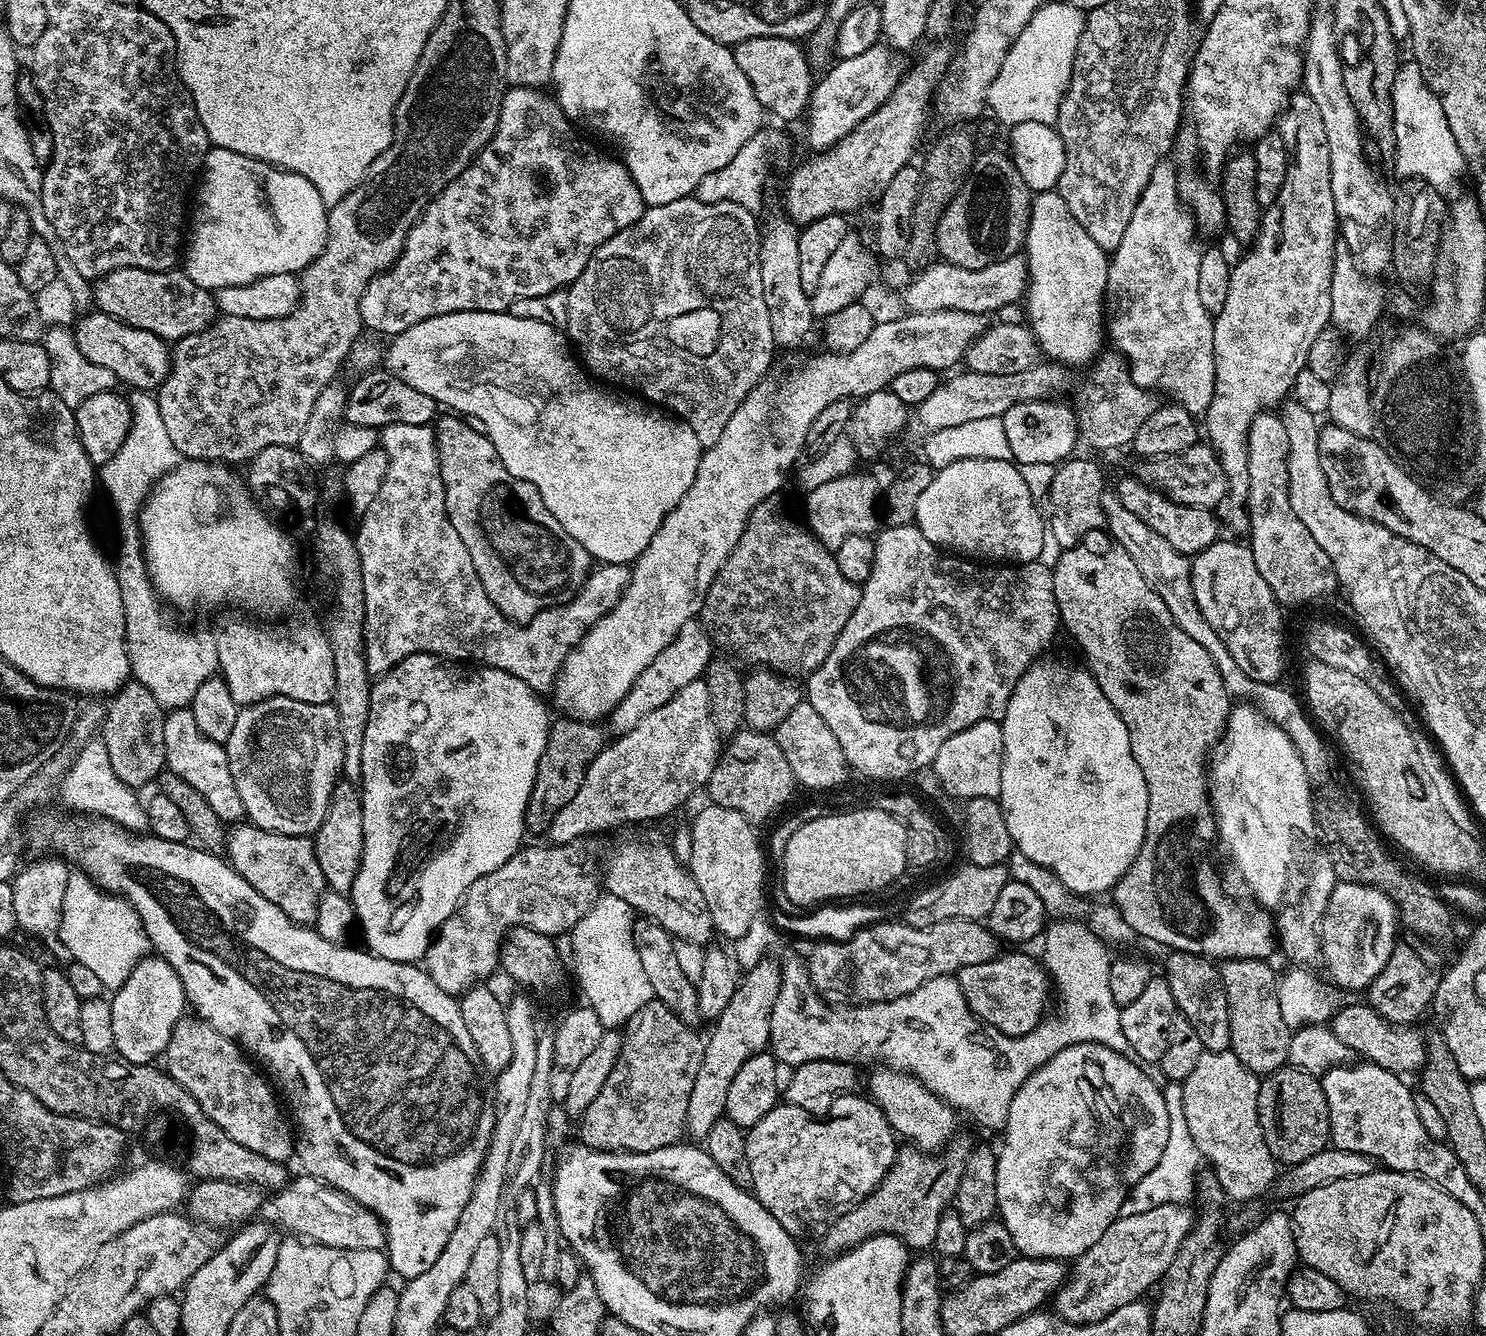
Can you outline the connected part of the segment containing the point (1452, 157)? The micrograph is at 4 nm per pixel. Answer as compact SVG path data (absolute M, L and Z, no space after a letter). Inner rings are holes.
M1415 62L1401 63L1394 74L1392 105L1396 152L1390 157L1390 164L1404 180L1424 180L1438 191L1451 194L1456 188L1456 179L1466 172L1462 150L1458 150L1458 142L1454 142L1454 134L1450 132L1450 122L1446 122L1446 114L1442 114L1442 102L1438 102Z

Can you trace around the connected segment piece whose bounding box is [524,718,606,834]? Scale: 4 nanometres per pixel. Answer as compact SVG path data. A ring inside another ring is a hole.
M558 718L551 721L548 730L548 745L536 767L536 781L528 799L528 809L524 815L527 831L547 833L550 822L554 822L558 810L578 794L586 770L594 762L597 754L606 746L604 732L599 723L590 720Z

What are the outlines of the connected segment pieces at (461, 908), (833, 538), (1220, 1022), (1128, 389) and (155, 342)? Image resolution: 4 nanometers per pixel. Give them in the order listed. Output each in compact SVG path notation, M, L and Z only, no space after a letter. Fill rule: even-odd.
M583 843L565 844L563 846L547 846L548 848L528 848L521 847L519 852L512 855L506 862L502 862L502 866L498 866L498 870L494 870L490 874L486 874L482 878L478 878L478 882L474 882L474 886L470 886L470 890L466 890L463 900L456 908L456 912L450 916L436 931L436 935L432 937L432 944L428 947L428 953L425 954L422 961L423 967L426 969L428 976L434 978L434 982L438 982L438 986L442 990L446 990L451 996L459 997L470 988L475 988L484 980L492 971L500 968L500 947L504 944L504 938L508 935L511 928L518 926L526 926L530 930L538 930L542 934L553 938L560 938L560 935L571 933L573 926L579 922L586 914L586 910L590 910L593 900L596 899L602 888L602 876L598 871L598 860L592 857L592 852L588 848L583 848Z
M849 474L839 476L830 482L822 482L822 486L811 489L807 493L808 501L804 504L804 512L808 515L807 527L820 543L829 550L834 550L846 542L851 536L867 536L878 528L878 501L882 496L882 484L872 476L856 476Z
M1172 950L1167 955L1162 972L1174 994L1177 1013L1185 1016L1190 1022L1190 1026L1194 1026L1204 1051L1229 1051L1232 1046L1230 1042L1230 1006L1219 967L1209 957L1199 956L1193 952Z
M1115 350L1101 351L1091 365L1088 377L1080 388L1080 401L1075 401L1076 426L1079 435L1088 444L1096 448L1120 448L1131 445L1138 426L1150 418L1158 406L1155 395L1147 388L1140 388L1132 381L1123 356ZM1153 396L1153 397L1152 397Z
M92 310L84 315L88 314L74 324L78 350L82 350L90 362L106 366L121 385L129 384L136 388L132 390L159 389L172 365L172 353L166 341L150 334L150 330L138 330L105 312Z

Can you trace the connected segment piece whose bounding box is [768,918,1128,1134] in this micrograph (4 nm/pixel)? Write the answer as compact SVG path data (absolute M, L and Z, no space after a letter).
M1064 918L1059 922L1052 922L1047 925L1046 931L1043 933L1044 948L1048 951L1048 960L1046 959L1046 967L1054 985L1054 992L1060 995L1060 1016L1049 1015L1041 1020L1039 1026L1035 1028L1029 1036L1004 1036L996 1028L990 1028L983 1023L970 1010L970 1006L966 1002L966 998L960 989L960 981L956 976L939 976L930 982L926 982L922 986L918 986L918 990L914 990L910 995L902 998L894 998L893 1000L883 1000L877 1004L861 1004L856 1007L837 1006L835 1003L826 1002L824 997L817 992L812 984L812 980L808 976L808 970L803 959L783 961L782 964L782 981L780 983L780 993L774 1004L772 1011L772 1021L770 1022L770 1038L768 1039L770 1051L777 1061L784 1066L795 1066L797 1064L805 1064L806 1062L814 1062L815 1060L846 1060L855 1061L855 1056L873 1056L876 1062L887 1062L891 1067L901 1069L905 1072L911 1072L917 1076L922 1083L926 1085L934 1095L942 1098L947 1104L951 1104L953 1108L961 1113L973 1112L976 1120L984 1128L996 1134L1003 1133L1008 1115L1010 1114L1010 1104L1014 1102L1014 1094L1018 1094L1018 1090L1024 1082L1050 1058L1054 1058L1054 1054L1058 1054L1066 1046L1071 1044L1083 1044L1089 1038L1095 1043L1105 1044L1108 1048L1113 1048L1116 1052L1124 1052L1128 1048L1126 1038L1122 1034L1122 1018L1120 1017L1120 1004L1114 998L1114 990L1110 990L1110 966L1113 957L1108 956L1109 949L1106 947L1105 941L1101 940L1087 923L1076 921L1076 918Z

